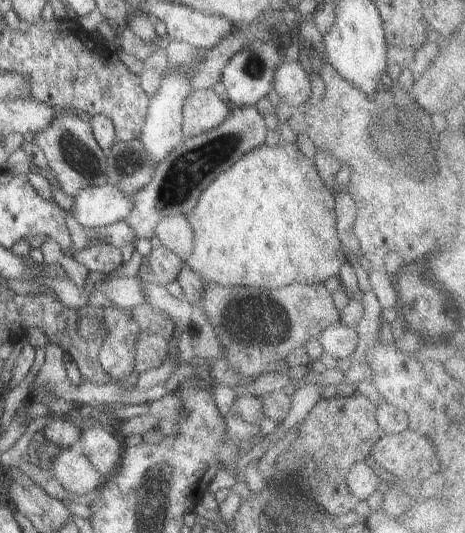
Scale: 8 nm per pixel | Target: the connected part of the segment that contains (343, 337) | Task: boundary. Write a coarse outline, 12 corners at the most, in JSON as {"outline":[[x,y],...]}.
{"outline":[[337,323],[316,337],[322,352],[349,358],[356,347],[354,327]]}

